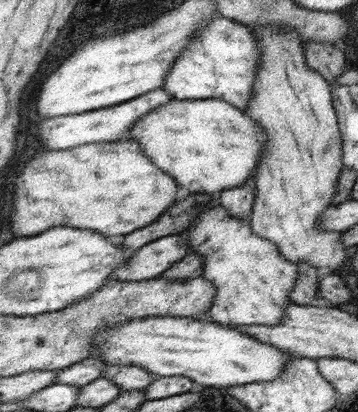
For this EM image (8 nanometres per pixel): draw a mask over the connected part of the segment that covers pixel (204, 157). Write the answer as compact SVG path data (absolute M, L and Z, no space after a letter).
M221 99L209 100L177 100L146 112L144 116L130 128L128 139L141 144L145 155L158 164L164 173L169 173L179 185L191 193L218 194L230 188L238 188L253 178L261 162L261 151L268 137L262 126L258 124L236 105L227 104Z

